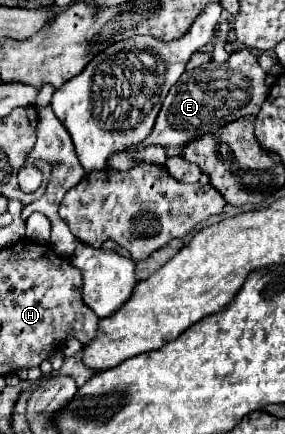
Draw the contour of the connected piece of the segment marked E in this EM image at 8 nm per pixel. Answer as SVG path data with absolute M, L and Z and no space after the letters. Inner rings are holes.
M249 50L233 52L223 64L211 60L191 72L185 72L179 78L179 84L175 84L175 88L171 88L171 92L167 94L167 100L163 100L163 108L159 110L153 132L149 132L143 144L127 152L137 152L151 144L183 148L191 140L217 132L237 118L257 114L263 100L267 98L267 92L269 88L265 86L265 70L259 68L257 58Z

